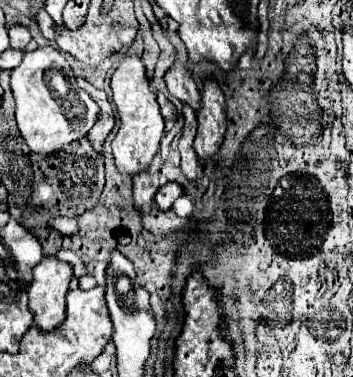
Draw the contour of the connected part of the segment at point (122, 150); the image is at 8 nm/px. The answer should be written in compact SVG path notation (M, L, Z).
M131 55L121 61L121 65L117 67L117 71L111 77L111 91L113 91L113 101L117 105L119 121L121 121L121 127L113 139L115 165L121 173L133 177L133 175L149 169L155 153L159 151L159 141L165 131L165 121L159 113L157 97L149 87L149 79L147 79L141 57Z

